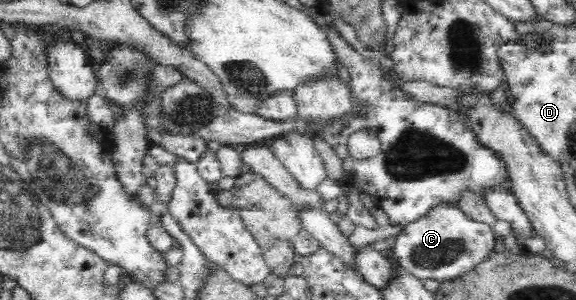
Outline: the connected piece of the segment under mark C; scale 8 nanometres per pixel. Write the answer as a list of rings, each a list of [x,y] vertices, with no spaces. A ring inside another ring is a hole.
[[[455,202],[433,204],[421,218],[403,226],[395,238],[395,257],[399,265],[422,281],[433,278],[440,283],[449,282],[489,262],[489,258],[495,254],[495,233],[492,227],[486,222],[469,218]]]

